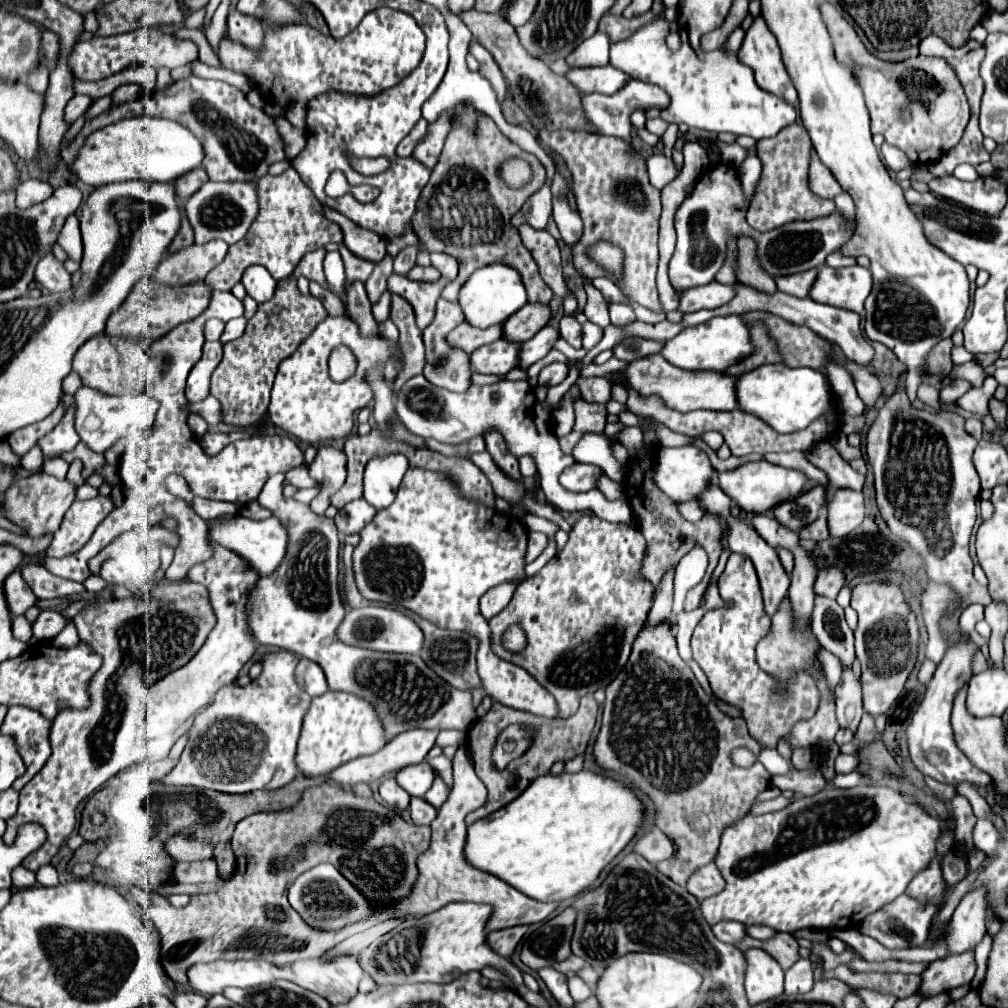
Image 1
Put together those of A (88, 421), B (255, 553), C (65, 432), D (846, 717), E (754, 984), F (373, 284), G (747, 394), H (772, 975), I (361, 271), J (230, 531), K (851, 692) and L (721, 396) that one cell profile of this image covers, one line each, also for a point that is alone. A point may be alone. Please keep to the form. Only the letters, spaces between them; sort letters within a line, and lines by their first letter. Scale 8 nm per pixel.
A
B J
C
D K
E H
F
G
I
L

